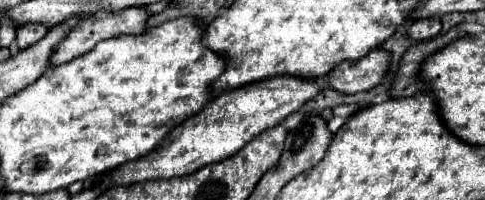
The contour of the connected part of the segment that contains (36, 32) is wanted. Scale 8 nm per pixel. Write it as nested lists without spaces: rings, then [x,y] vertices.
[[[27,23],[21,25],[17,29],[17,45],[19,47],[27,47],[31,43],[37,43],[37,39],[41,39],[47,33],[47,27],[41,23]]]

